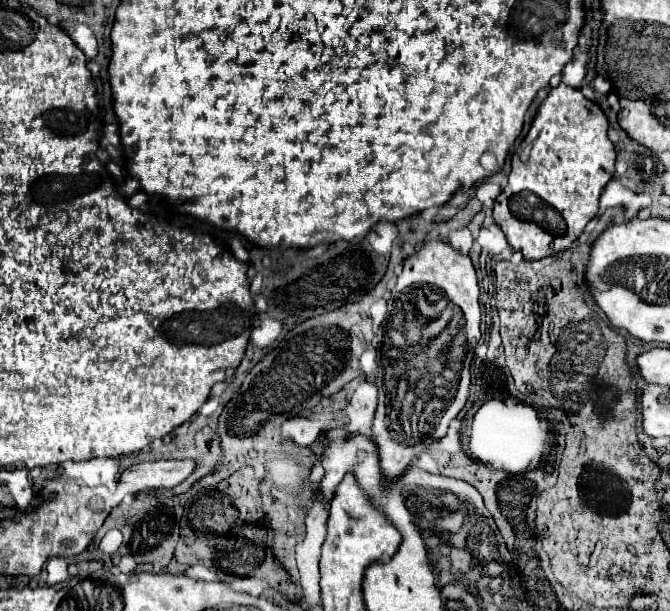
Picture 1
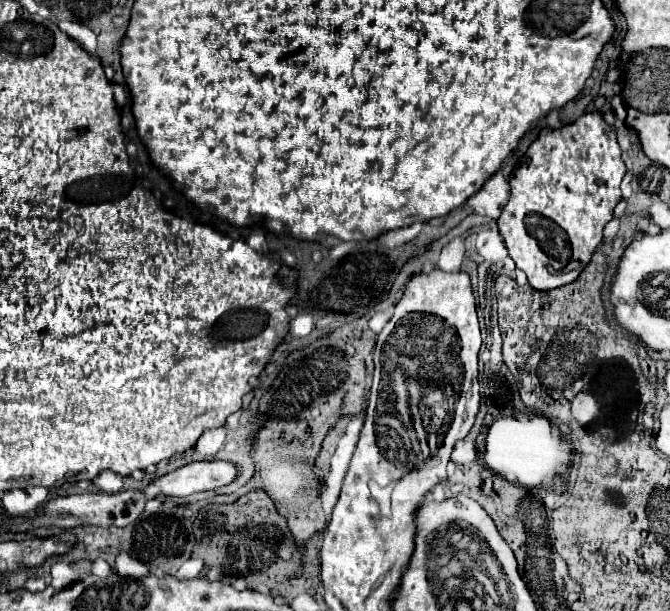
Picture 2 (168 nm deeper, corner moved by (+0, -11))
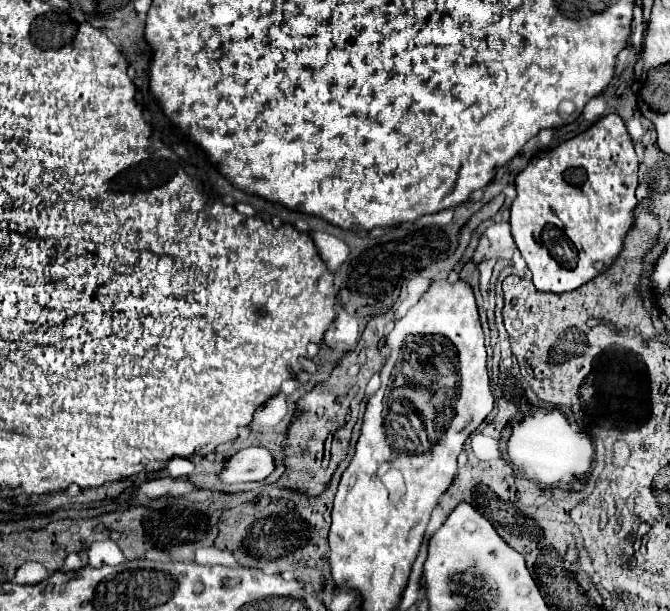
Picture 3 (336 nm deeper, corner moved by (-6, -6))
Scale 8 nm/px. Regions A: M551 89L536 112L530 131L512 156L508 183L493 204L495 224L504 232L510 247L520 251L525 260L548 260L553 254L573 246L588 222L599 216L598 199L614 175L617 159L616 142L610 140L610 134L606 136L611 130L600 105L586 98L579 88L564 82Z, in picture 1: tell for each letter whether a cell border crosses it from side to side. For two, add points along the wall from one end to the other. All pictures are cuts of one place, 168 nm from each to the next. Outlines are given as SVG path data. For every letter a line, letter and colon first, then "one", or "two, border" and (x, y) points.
A: one

